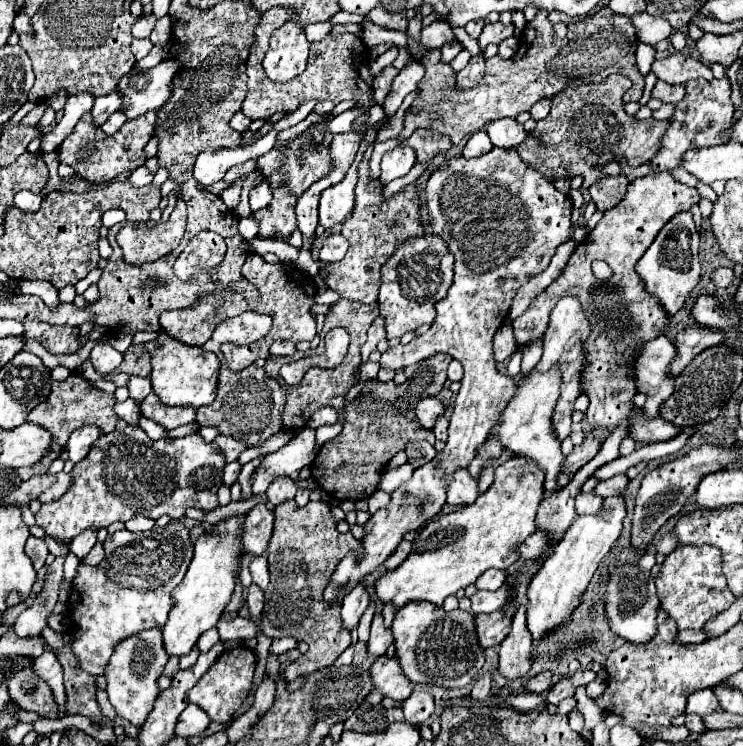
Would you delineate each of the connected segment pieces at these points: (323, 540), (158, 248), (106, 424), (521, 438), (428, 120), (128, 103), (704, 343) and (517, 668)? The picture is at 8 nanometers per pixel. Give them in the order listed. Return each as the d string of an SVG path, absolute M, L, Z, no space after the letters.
M294 500L284 502L284 506L278 506L274 510L276 522L274 522L274 534L270 540L270 546L266 550L266 558L270 564L270 584L264 590L266 602L262 608L262 632L268 638L282 638L282 636L294 636L296 640L304 640L308 644L308 652L304 654L304 668L286 668L286 678L294 680L298 676L316 672L320 668L326 668L334 664L334 660L352 644L350 632L342 628L340 622L340 606L334 602L324 600L324 588L330 584L332 574L338 566L338 562L348 554L354 552L356 560L364 558L364 546L360 540L356 540L350 532L340 534L336 524L338 520L334 518L330 506L326 502L308 502L308 506L300 508Z
M178 198L178 204L170 214L168 222L152 226L152 229L144 225L128 224L118 232L116 242L122 248L124 262L142 266L144 262L154 262L174 252L184 236L184 230L186 230L186 206L182 198Z
M72 372L68 376L68 380L64 382L52 382L52 394L48 396L48 402L40 404L36 410L32 410L32 414L28 414L28 420L34 422L34 424L40 424L44 426L46 430L52 432L52 436L56 438L56 448L52 454L48 454L48 458L44 458L44 462L38 462L36 466L32 468L18 468L18 474L22 480L28 480L36 474L46 474L50 464L62 454L62 450L66 448L68 444L68 438L70 438L70 432L74 432L76 428L84 426L84 424L96 424L102 428L102 432L112 432L116 428L116 422L118 422L118 416L114 414L114 394L108 394L108 392L102 392L102 390L96 390L92 388L82 374L78 372Z
M552 366L548 372L538 372L534 368L516 382L514 396L504 406L496 426L490 430L488 438L478 446L474 460L466 468L474 480L478 480L482 476L486 460L498 458L502 454L502 450L510 450L518 458L534 460L536 466L546 472L546 492L556 492L556 490L562 490L564 486L570 484L572 476L564 472L564 454L560 450L562 442L558 440L558 436L552 428L554 406L560 398L560 382L562 380L560 380L558 366Z
M608 6L600 8L596 14L588 14L572 24L568 24L568 34L564 38L556 36L546 10L538 10L534 20L530 20L520 36L520 46L516 54L508 60L500 56L492 56L486 60L486 72L478 86L472 90L456 90L456 72L450 64L442 62L440 50L428 50L420 62L426 68L424 78L418 82L418 96L408 108L404 130L386 142L376 142L372 160L370 160L370 176L380 176L380 160L382 156L396 148L400 140L410 138L410 134L418 128L432 128L434 132L444 132L452 138L454 144L482 130L496 118L516 118L520 112L530 110L542 98L552 98L558 92L570 88L572 84L599 84L610 74L624 74L632 80L632 102L638 102L644 92L644 76L636 68L636 52L638 38L636 30L628 16L614 14Z
M164 60L148 72L132 68L118 84L118 90L124 94L122 112L132 120L148 110L160 110L168 102L180 70L184 66L178 60Z
M696 326L696 328L684 328L676 334L674 338L674 346L676 346L676 358L674 362L668 366L666 374L668 376L678 376L680 370L684 370L684 366L696 356L700 354L700 350L706 350L708 346L716 346L720 342L724 342L726 334L722 330L712 330L706 326Z
M518 608L512 620L512 630L500 644L500 674L512 682L530 672L528 654L532 650L532 640L528 638L528 628L524 626L524 608Z

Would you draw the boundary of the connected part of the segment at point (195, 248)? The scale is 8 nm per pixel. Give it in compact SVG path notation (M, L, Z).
M200 232L198 238L192 238L184 252L174 262L174 274L180 280L188 280L200 270L210 270L224 260L226 244L224 238L216 232Z

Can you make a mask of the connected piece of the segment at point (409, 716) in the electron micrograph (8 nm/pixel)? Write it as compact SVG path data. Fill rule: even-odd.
M416 686L408 700L404 700L404 716L410 724L424 724L434 712L434 696L426 686Z

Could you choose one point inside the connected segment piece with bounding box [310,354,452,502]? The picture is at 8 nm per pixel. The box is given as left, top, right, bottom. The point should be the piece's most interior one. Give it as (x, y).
(381, 420)

